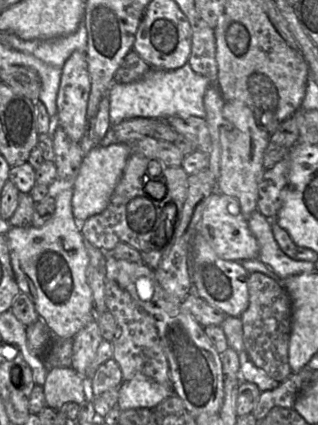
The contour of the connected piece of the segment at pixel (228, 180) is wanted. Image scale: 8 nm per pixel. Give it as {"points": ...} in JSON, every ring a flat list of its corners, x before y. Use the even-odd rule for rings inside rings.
{"points":[[234,100,225,102,223,106,219,139,220,174,216,190,237,198,242,215,249,220,251,213,257,210,258,185,265,170,264,154,270,136,259,128,252,110,244,103]]}

